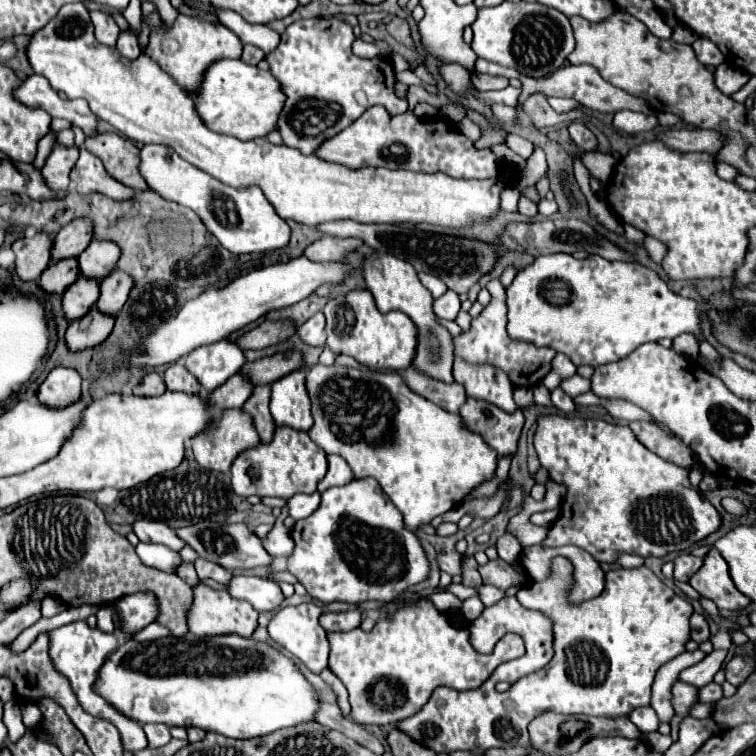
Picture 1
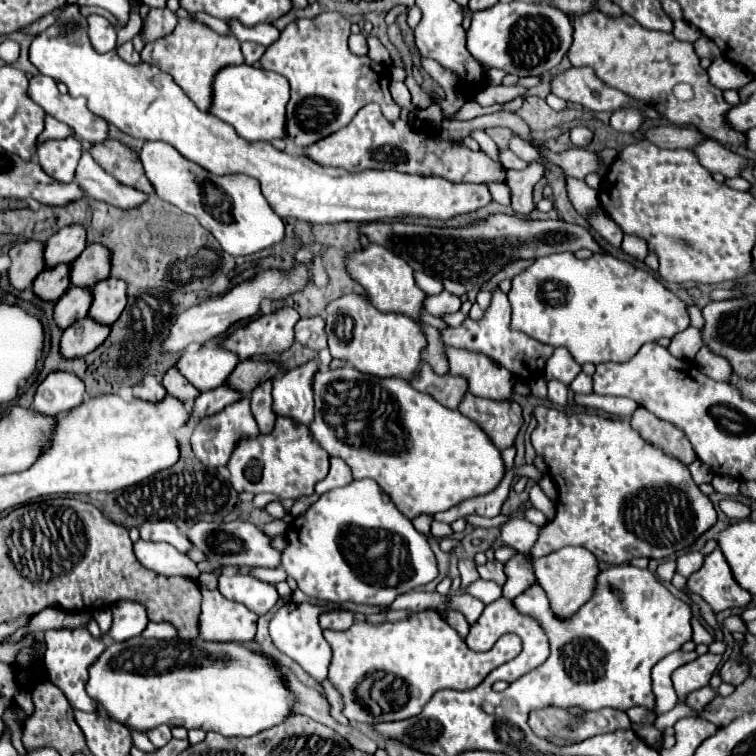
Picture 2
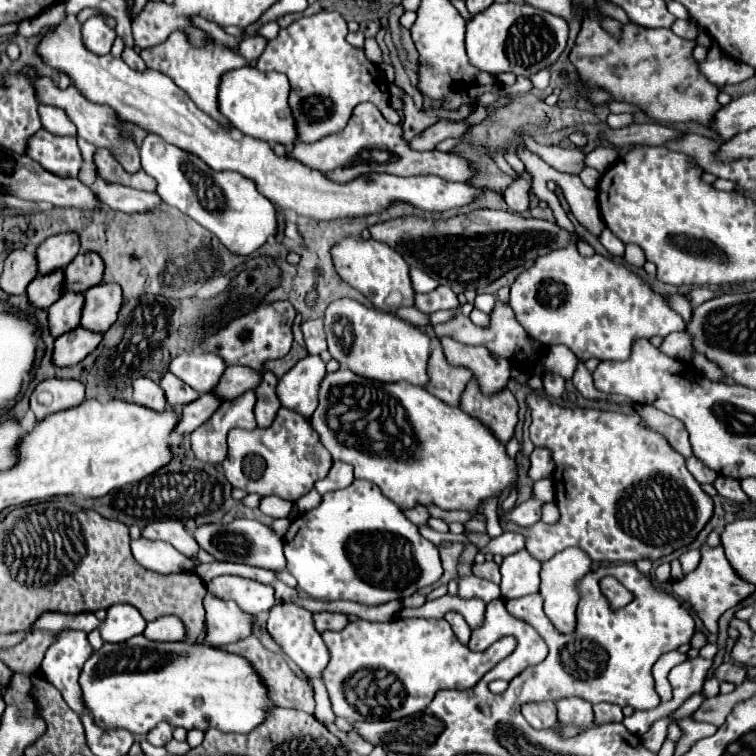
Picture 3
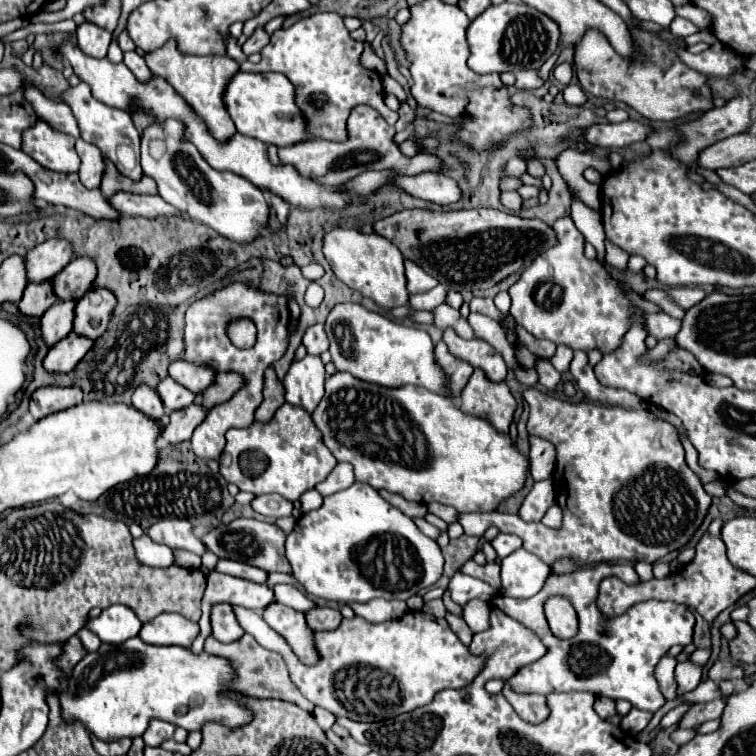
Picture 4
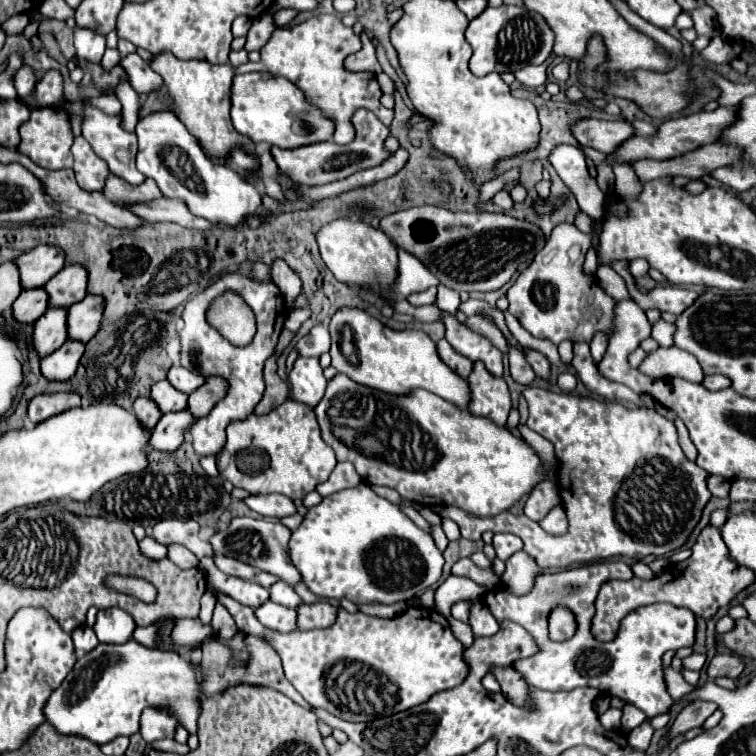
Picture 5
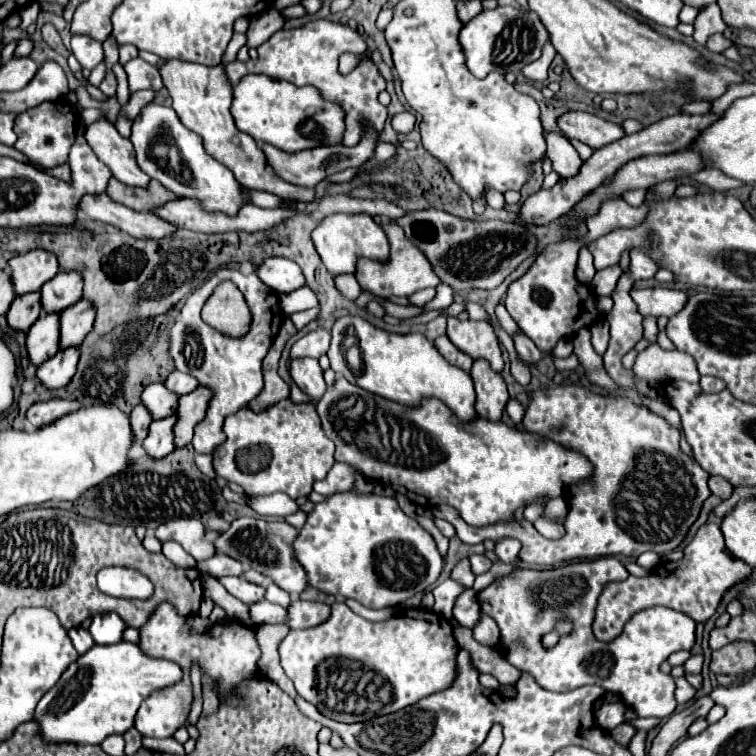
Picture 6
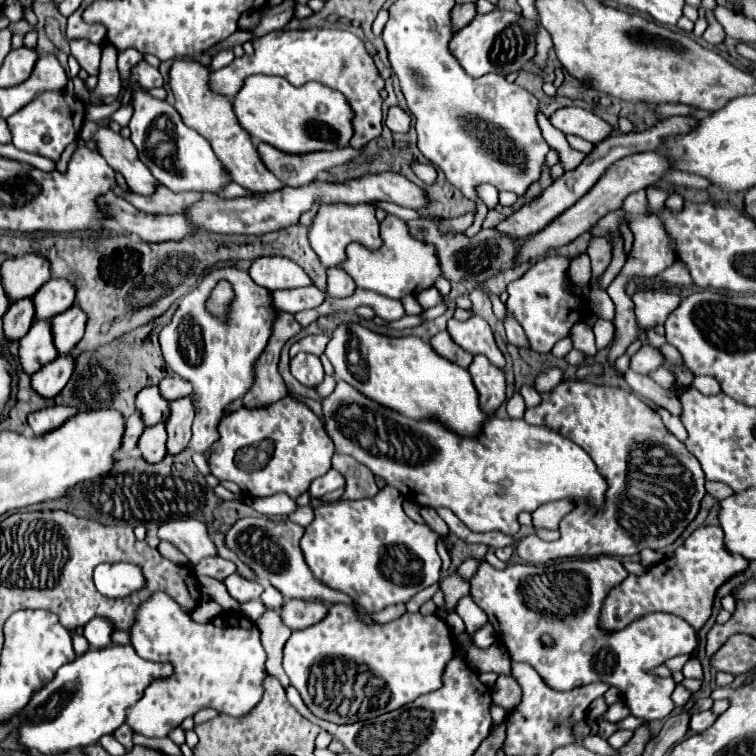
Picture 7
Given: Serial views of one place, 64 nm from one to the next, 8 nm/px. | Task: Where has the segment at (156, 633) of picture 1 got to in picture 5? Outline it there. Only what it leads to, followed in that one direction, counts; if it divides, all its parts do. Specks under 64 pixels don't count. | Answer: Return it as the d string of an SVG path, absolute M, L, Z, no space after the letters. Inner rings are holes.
M184 618L184 620L174 622L172 640L176 644L194 644L194 642L202 642L210 636L214 636L210 624L202 624L200 618L194 618L194 620ZM152 624L148 628L136 628L132 638L138 640L142 646L154 646L156 644L156 630L158 630L158 624Z

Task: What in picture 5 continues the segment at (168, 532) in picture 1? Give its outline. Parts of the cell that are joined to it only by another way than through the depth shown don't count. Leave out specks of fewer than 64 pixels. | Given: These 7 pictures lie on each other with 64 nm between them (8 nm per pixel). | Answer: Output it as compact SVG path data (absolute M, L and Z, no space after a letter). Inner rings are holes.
M172 518L172 520L160 520L154 526L152 536L160 542L160 544L182 544L186 546L196 558L204 558L204 556L214 556L214 550L210 546L210 542L204 542L198 538L200 532L200 524L192 518Z

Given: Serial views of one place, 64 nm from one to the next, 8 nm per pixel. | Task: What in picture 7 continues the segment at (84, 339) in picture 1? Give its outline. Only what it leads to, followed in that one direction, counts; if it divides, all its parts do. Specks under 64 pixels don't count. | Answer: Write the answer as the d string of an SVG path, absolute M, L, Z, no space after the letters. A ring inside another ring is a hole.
M58 356L32 376L32 390L46 400L54 398L66 386L68 378L72 376L72 368L74 360L70 356Z

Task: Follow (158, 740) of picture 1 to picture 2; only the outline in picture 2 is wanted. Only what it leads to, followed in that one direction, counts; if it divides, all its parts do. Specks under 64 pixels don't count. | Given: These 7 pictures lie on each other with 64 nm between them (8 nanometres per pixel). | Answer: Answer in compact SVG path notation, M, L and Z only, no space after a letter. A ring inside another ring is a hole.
M158 726L158 728L154 728L154 730L148 730L146 734L148 734L150 742L152 742L156 748L162 748L162 746L168 744L170 738L172 738L172 734L170 734L170 726Z

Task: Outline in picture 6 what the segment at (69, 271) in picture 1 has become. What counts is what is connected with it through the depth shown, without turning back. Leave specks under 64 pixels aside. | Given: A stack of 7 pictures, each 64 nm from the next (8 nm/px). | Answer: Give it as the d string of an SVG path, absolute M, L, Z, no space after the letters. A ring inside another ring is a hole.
M32 292L32 294L14 298L14 302L6 314L6 320L12 330L22 332L22 330L28 330L36 322L40 312L42 312L40 296L38 296L38 292Z

